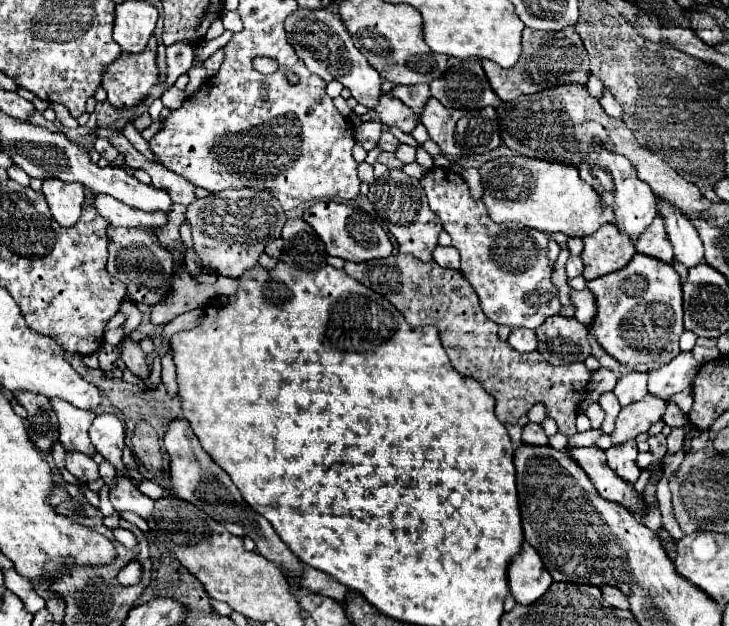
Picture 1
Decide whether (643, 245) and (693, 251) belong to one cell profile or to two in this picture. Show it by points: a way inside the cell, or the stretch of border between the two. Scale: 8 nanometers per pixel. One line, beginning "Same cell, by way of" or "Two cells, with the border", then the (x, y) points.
Two cells, with the border (657, 215), (661, 215), (663, 217), (664, 227), (666, 233), (668, 234), (668, 239), (672, 242), (673, 245), (675, 260)

